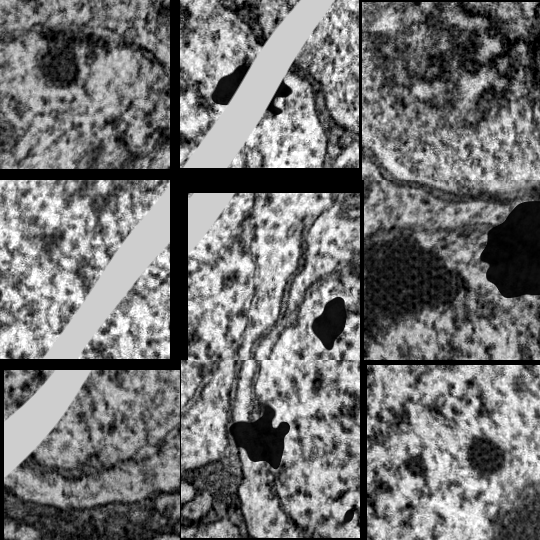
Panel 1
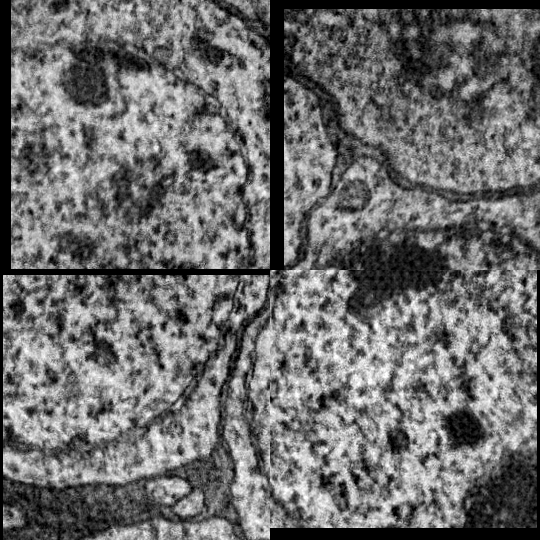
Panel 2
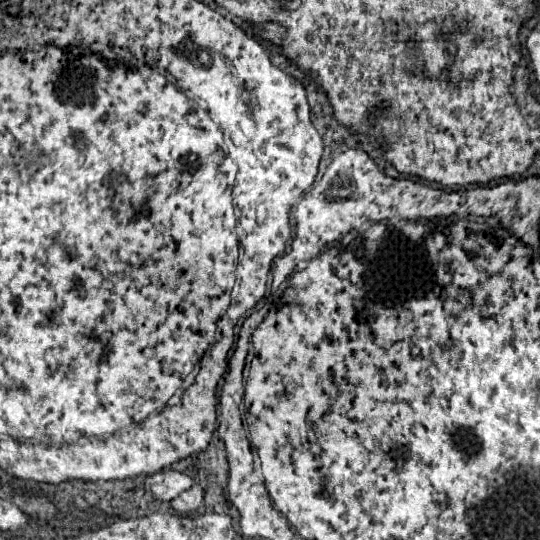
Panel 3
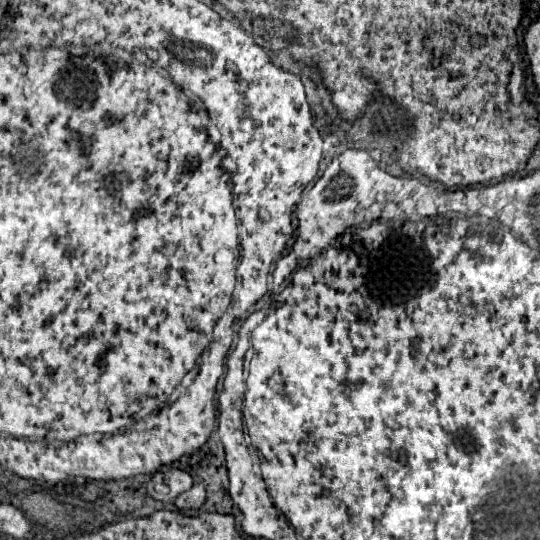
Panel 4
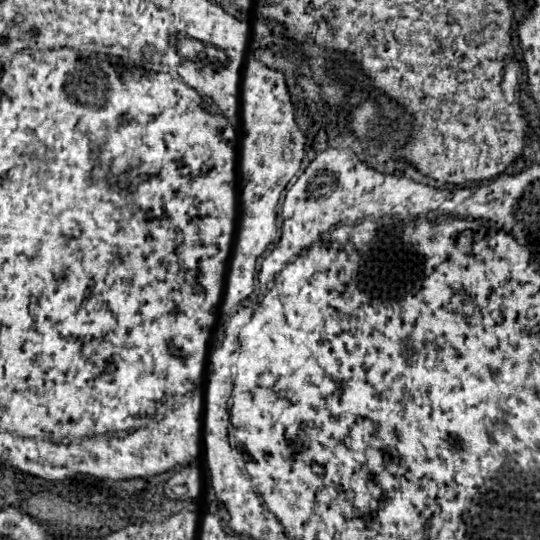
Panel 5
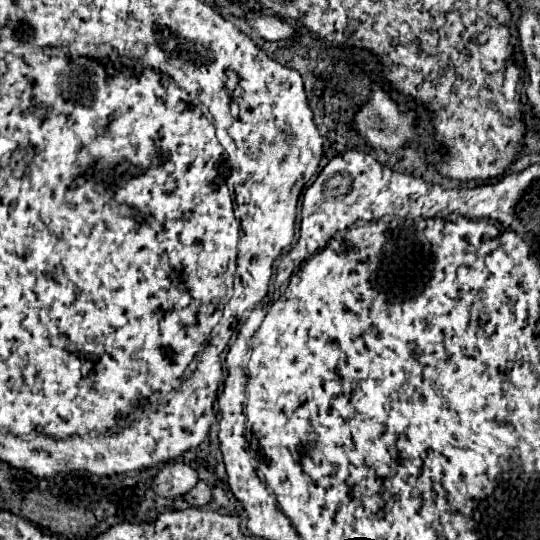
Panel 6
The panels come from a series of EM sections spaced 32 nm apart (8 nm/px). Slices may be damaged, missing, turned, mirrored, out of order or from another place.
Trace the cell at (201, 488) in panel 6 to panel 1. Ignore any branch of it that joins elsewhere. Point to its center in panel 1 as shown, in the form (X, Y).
(196, 510)

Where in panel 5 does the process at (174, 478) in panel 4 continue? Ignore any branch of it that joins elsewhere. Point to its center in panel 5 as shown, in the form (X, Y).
(188, 484)

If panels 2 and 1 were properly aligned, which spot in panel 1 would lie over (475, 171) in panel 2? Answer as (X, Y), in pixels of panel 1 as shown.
(472, 173)

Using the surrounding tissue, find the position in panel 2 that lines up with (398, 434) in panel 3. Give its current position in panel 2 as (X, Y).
(395, 422)

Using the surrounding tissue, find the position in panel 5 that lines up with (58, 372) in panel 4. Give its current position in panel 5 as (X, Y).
(69, 373)

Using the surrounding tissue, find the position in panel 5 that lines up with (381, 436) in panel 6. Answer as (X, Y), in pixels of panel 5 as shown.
(373, 435)

